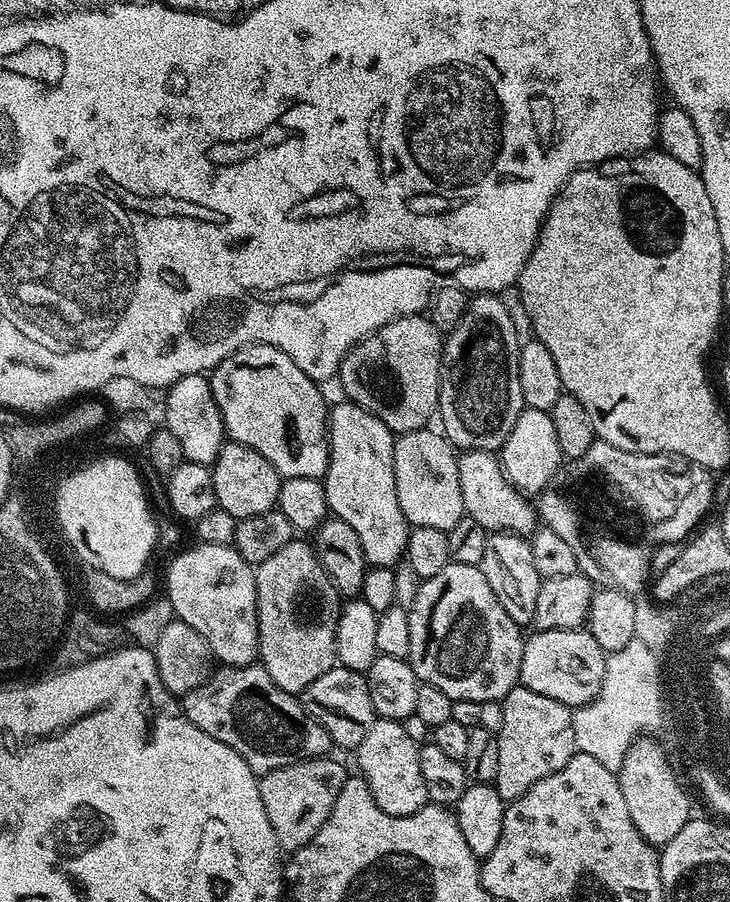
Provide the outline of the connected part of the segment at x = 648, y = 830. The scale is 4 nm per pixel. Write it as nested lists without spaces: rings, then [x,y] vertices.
[[[644,738],[632,745],[627,758],[622,762],[618,779],[622,786],[622,798],[626,798],[626,810],[630,810],[630,818],[636,829],[648,839],[649,844],[663,846],[670,842],[670,838],[674,838],[674,834],[678,834],[678,830],[682,830],[682,826],[686,826],[690,812],[688,812],[688,796],[684,793],[675,770],[668,765],[669,753],[667,751],[664,753],[652,740],[655,739]]]

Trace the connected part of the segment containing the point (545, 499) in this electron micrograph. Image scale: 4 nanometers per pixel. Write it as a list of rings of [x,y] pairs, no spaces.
[[[597,439],[590,450],[582,454],[582,458],[567,461],[551,484],[539,493],[538,516],[546,527],[571,546],[574,558],[578,558],[579,571],[591,578],[593,585],[637,594],[643,590],[644,583],[646,588],[653,575],[652,555],[663,544],[679,545],[685,538],[691,537],[705,519],[703,516],[712,504],[712,476],[713,473],[701,464],[690,464],[683,458],[618,450],[618,446],[610,446]]]

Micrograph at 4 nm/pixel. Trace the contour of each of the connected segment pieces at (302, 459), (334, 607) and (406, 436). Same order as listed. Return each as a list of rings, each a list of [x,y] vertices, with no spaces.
[[[269,344],[247,345],[238,349],[234,354],[230,354],[217,368],[213,368],[210,379],[214,402],[218,402],[218,410],[224,419],[224,430],[229,441],[242,446],[250,446],[250,450],[258,450],[258,454],[262,454],[262,458],[266,458],[266,462],[270,462],[274,466],[274,470],[281,478],[314,478],[320,480],[324,477],[328,469],[328,413],[330,407],[323,400],[319,383],[308,377],[302,370],[298,370],[298,366],[294,366],[294,362],[286,353]]]
[[[293,538],[270,558],[255,565],[256,617],[260,631],[259,663],[282,690],[304,691],[314,678],[337,663],[336,624],[340,621],[342,597],[328,577],[315,547],[304,538]]]
[[[425,426],[402,432],[394,446],[394,478],[398,490],[398,506],[412,528],[430,526],[449,532],[466,514],[462,502],[462,486],[458,478],[458,452],[448,437]]]

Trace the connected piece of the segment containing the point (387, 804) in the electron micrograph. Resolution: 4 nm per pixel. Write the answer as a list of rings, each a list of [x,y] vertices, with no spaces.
[[[378,718],[366,730],[360,747],[355,749],[359,775],[370,786],[374,802],[391,816],[413,816],[419,808],[429,803],[426,782],[422,782],[422,766],[418,766],[420,744],[410,738],[403,723],[398,720]]]

